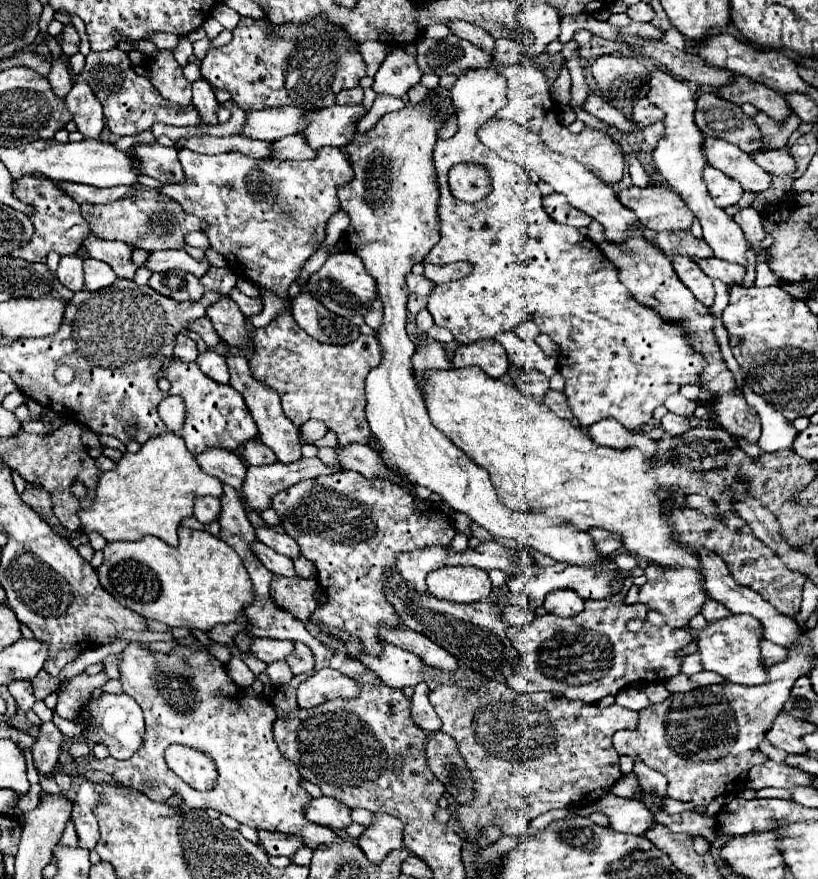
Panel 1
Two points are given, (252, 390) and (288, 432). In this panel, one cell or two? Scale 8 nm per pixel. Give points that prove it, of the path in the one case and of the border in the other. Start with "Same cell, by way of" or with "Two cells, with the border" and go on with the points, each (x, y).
Same cell, by way of (252, 402), (284, 439)

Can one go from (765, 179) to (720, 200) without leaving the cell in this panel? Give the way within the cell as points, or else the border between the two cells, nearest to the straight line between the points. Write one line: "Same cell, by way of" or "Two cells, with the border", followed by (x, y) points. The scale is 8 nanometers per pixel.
Two cells, with the border (708, 165), (737, 180), (738, 183), (741, 183), (744, 191)

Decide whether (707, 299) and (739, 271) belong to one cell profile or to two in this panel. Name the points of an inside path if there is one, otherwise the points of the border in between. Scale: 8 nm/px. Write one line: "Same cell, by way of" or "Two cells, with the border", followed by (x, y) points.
Two cells, with the border (693, 259), (699, 265), (699, 268), (701, 268), (701, 270), (705, 272), (707, 276), (709, 276), (709, 278), (714, 279)

